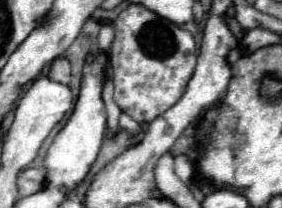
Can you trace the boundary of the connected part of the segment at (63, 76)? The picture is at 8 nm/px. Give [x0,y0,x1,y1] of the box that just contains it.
[48,57,70,83]

